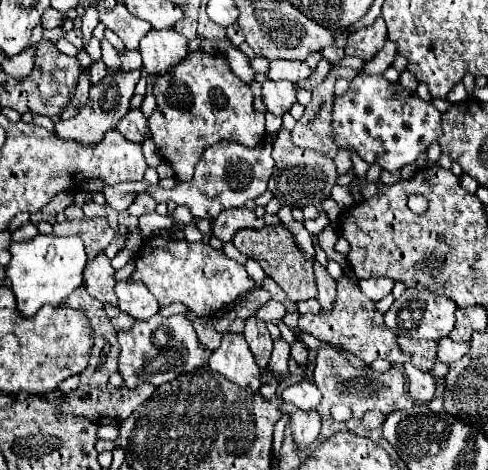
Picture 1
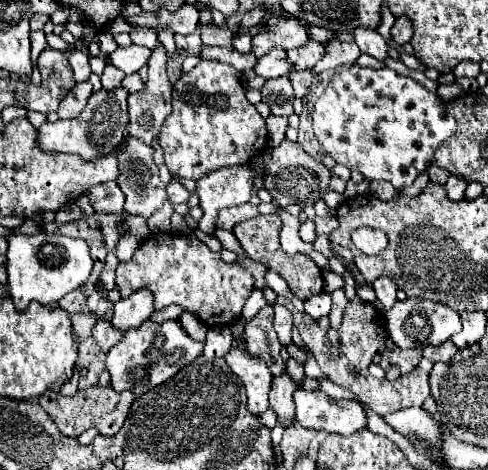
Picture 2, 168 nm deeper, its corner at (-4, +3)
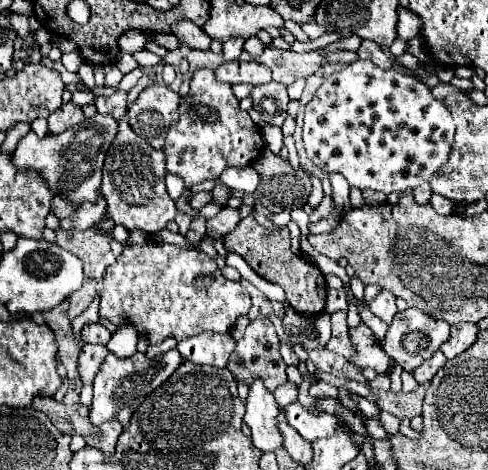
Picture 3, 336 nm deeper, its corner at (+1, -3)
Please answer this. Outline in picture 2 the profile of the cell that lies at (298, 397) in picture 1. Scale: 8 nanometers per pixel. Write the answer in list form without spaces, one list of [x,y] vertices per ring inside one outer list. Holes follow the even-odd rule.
[[[303,390],[295,392],[297,422],[309,430],[325,430],[341,436],[349,436],[367,424],[367,416],[361,404],[353,400],[331,400],[325,392]]]

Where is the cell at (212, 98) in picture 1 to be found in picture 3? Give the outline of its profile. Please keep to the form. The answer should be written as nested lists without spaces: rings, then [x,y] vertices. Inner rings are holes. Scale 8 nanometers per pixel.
[[[198,68],[192,74],[190,92],[186,98],[180,100],[178,112],[180,112],[180,120],[170,126],[162,150],[166,154],[166,172],[180,176],[186,188],[192,188],[194,184],[202,184],[206,180],[218,180],[224,168],[228,166],[238,166],[238,168],[250,166],[264,150],[264,140],[260,136],[258,126],[252,122],[246,110],[238,108],[238,98],[232,94],[230,84],[218,82],[214,76],[214,70],[210,68]]]

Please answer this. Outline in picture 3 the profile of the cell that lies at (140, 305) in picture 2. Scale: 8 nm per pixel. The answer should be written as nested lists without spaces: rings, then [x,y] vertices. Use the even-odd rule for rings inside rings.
[[[118,324],[106,348],[116,356],[126,358],[136,352],[136,344],[138,344],[138,330],[134,328],[134,324]]]

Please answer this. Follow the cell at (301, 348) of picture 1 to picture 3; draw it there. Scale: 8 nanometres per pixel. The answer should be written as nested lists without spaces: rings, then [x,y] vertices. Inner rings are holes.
[[[292,382],[282,384],[282,386],[278,386],[278,388],[274,390],[274,398],[276,398],[276,402],[278,402],[282,408],[286,408],[288,404],[292,404],[292,402],[298,400],[298,386],[292,384]]]

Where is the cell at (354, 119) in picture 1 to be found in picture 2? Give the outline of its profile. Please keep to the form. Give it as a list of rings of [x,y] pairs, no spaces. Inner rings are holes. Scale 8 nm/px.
[[[359,64],[343,66],[329,69],[329,72],[321,72],[321,74],[315,76],[315,81],[311,86],[315,86],[315,84],[321,86],[323,92],[321,92],[315,100],[311,100],[311,96],[309,96],[311,87],[308,93],[305,94],[303,97],[303,112],[300,115],[299,126],[301,126],[303,120],[309,120],[311,126],[313,126],[313,134],[315,134],[315,138],[319,140],[319,150],[321,150],[325,156],[331,156],[337,164],[343,164],[343,166],[347,166],[349,170],[357,170],[357,172],[361,172],[361,174],[365,176],[365,180],[385,180],[385,182],[391,182],[393,188],[397,188],[397,190],[399,190],[399,188],[405,188],[405,186],[411,186],[411,184],[415,182],[415,178],[431,166],[435,150],[437,150],[445,140],[449,140],[449,138],[455,134],[455,130],[457,130],[457,122],[455,122],[455,118],[445,110],[445,106],[443,106],[443,102],[441,102],[441,98],[439,98],[437,94],[429,92],[423,84],[419,84],[419,82],[407,78],[407,76],[397,74],[397,72],[391,70],[391,68],[379,68],[379,70],[375,70],[375,68],[367,68],[367,66],[359,66]]]

